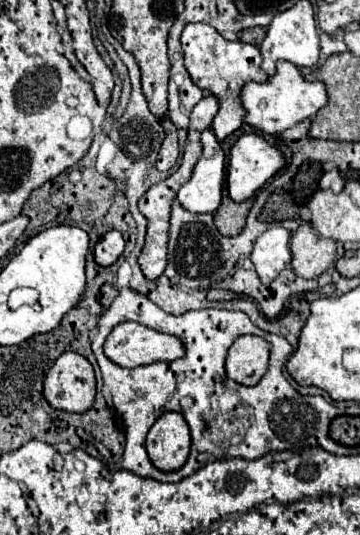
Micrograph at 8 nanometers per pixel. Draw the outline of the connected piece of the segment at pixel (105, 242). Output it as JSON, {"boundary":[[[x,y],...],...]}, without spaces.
{"boundary":[[[118,231],[104,233],[94,247],[94,261],[102,267],[112,265],[124,251],[124,239]]]}

